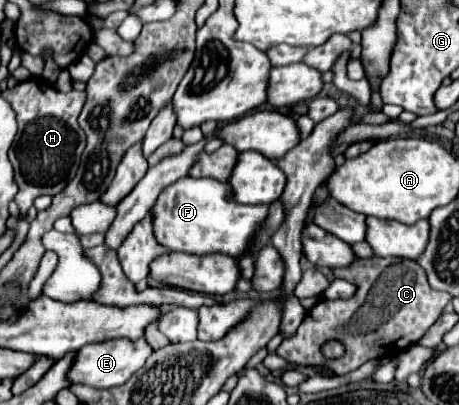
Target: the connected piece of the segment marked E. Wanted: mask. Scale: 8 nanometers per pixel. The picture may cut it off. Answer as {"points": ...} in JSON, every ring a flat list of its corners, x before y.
{"points":[[144,338,132,342,132,340,106,340,106,342,96,342,96,344,86,344,82,346,74,362,68,370,68,380,72,384,86,384,92,388,112,388,124,384,138,368,142,368,142,362,152,354,152,348]]}

